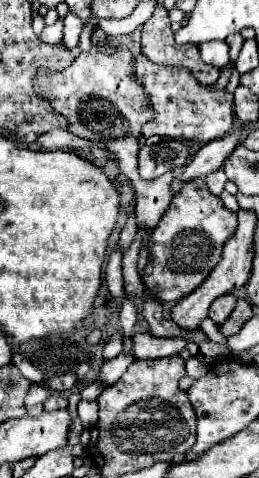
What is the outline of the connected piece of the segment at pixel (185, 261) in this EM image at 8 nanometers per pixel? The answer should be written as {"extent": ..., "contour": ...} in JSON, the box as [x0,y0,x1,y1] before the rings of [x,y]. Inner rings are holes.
{"extent":[144,180,236,302],"contour":[[[204,180],[186,182],[184,188],[174,194],[170,208],[150,234],[150,262],[144,268],[146,290],[160,302],[178,302],[188,296],[216,266],[224,242],[236,230],[236,224],[236,212],[228,210],[224,202],[208,190]]]}

